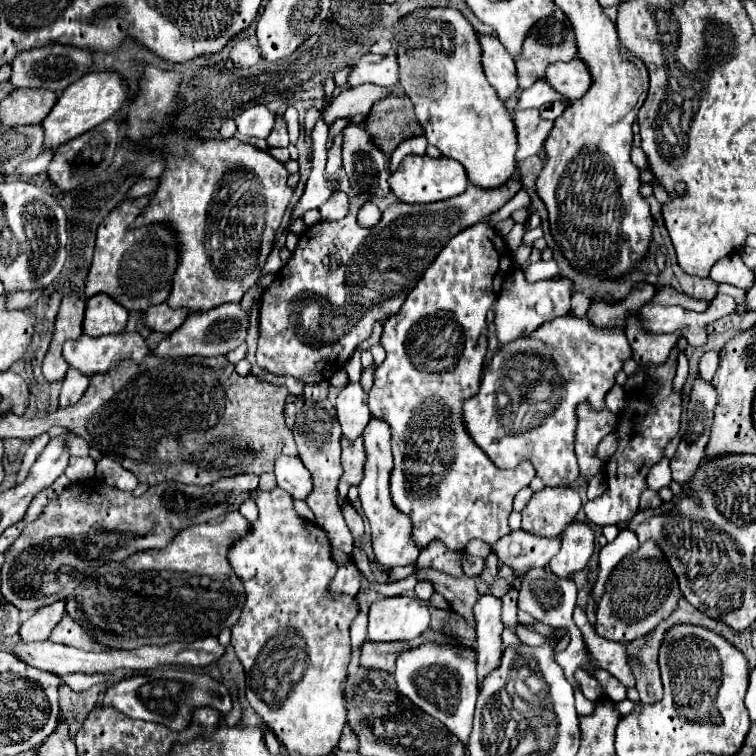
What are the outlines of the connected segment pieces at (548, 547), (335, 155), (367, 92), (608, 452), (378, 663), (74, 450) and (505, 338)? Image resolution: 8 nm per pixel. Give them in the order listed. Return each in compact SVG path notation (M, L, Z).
M518 529L498 539L494 549L504 565L510 565L516 573L526 573L534 567L546 567L550 563L550 559L560 551L560 537L540 539Z
M339 133L335 139L331 149L328 151L324 176L329 179L342 166L342 151L343 136Z
M366 83L360 87L348 87L336 95L326 107L326 123L332 123L340 117L350 117L352 123L362 123L368 117L372 105L380 99L386 99L394 93L394 87L376 87Z
M608 433L608 435L602 439L602 443L598 445L598 457L604 459L604 461L608 461L608 459L614 455L616 447L618 447L618 443L616 443L616 433Z
M366 641L360 649L360 665L368 667L368 669L386 669L390 671L394 667L394 657L390 657L392 653L388 653L386 649L396 647L396 643L372 643Z
M72 435L72 437L68 437L66 440L66 445L71 455L88 457L88 449L90 449L90 447L88 447L88 443L86 443L84 439L80 439L80 437Z
M556 279L556 281L536 281L536 283L528 283L528 281L504 281L504 289L498 295L496 303L494 303L494 325L496 325L496 335L498 341L502 345L510 343L512 339L530 335L536 327L540 327L542 323L554 319L554 317L562 317L570 311L570 291L572 291L572 283L568 279Z

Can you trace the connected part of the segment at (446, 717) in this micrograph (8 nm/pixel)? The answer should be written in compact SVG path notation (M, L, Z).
M442 631L446 643L422 643L404 651L396 661L396 687L424 713L440 719L460 741L466 745L472 731L472 715L478 697L478 675L476 675L476 651L470 647L456 647L460 641L450 631Z

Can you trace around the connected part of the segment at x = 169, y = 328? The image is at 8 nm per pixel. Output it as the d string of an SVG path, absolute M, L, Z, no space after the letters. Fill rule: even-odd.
M162 303L162 305L156 305L156 307L150 307L144 315L146 319L146 325L152 327L154 331L162 331L162 333L172 333L176 331L184 319L188 317L190 311L184 311L182 309L170 309L168 303Z

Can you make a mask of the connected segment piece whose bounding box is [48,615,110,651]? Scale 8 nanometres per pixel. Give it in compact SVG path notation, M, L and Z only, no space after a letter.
M70 615L62 617L62 621L52 629L52 635L48 639L52 643L80 647L84 651L110 651L110 647L104 647L98 641L94 641L92 635L80 623L76 623Z

